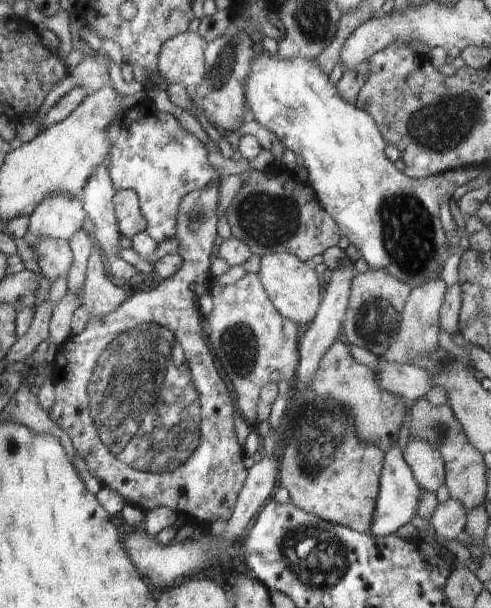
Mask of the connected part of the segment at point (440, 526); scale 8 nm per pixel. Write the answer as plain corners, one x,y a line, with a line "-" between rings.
450,497
450,500
438,504
429,522
438,536
454,540
465,531
467,512
464,506

